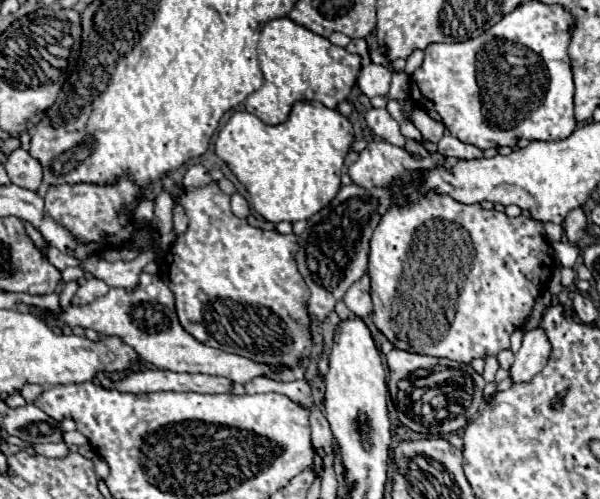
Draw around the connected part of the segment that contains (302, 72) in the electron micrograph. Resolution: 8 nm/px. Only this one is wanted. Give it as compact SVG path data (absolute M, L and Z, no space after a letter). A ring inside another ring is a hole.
M289 18L267 22L261 30L257 50L265 84L245 100L245 110L265 124L285 122L297 100L317 100L327 108L337 108L351 94L361 70L361 58L357 54L333 46L327 38L313 34Z

